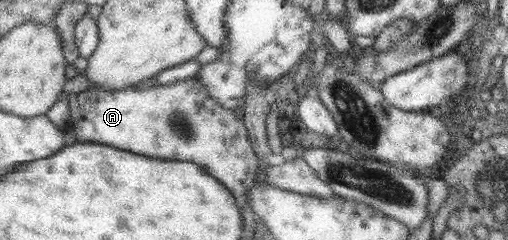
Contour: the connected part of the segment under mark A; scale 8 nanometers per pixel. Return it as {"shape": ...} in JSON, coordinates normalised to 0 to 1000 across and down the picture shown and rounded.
{"shape":[[[368,321],[339,350],[305,350],[293,367],[254,358],[240,375],[211,375],[185,358],[154,388],[138,388],[132,413],[140,463],[132,538],[140,563],[156,571],[156,592],[201,596],[289,654],[380,671],[400,688],[423,746],[447,771],[467,838],[476,833],[510,746],[516,663],[498,617],[480,492],[470,496],[463,458],[439,446],[415,404],[411,367],[392,325]]]}

